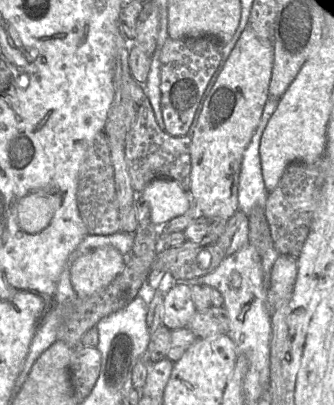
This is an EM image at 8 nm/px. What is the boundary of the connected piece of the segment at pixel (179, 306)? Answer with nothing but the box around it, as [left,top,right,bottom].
[162,283,196,330]

